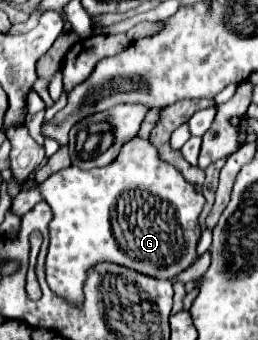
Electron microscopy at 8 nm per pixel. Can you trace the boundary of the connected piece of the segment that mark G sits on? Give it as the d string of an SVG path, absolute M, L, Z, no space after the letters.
M138 136L132 138L124 144L118 158L104 168L80 170L76 166L70 166L68 170L60 170L46 182L42 182L40 190L54 212L54 218L50 222L46 280L48 286L70 304L82 302L86 270L90 270L94 262L116 262L120 266L152 274L154 278L174 278L198 260L198 214L204 206L204 196L196 192L194 186L188 184L172 164L164 162L158 156L158 150L150 144L150 140Z

